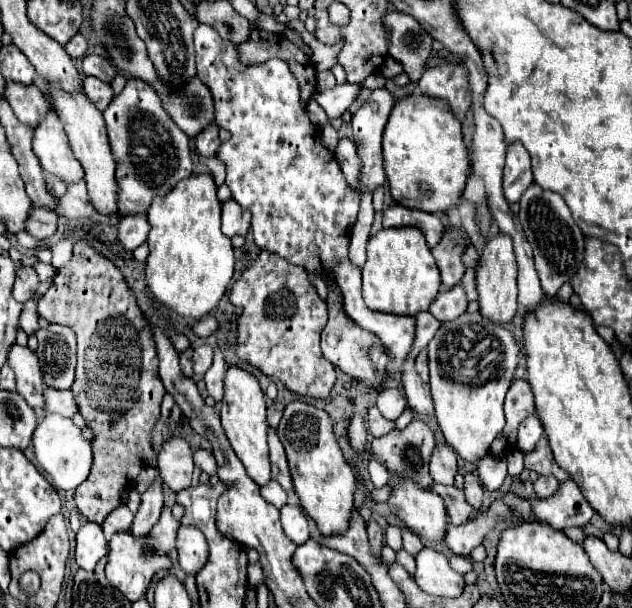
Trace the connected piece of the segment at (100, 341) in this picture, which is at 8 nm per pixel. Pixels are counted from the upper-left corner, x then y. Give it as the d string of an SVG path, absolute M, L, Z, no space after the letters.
M83 242L73 246L71 262L57 272L37 310L49 322L71 326L77 336L77 372L71 392L95 438L91 474L77 488L75 502L89 522L103 526L105 518L121 506L121 494L155 458L153 430L161 418L165 388L157 372L153 338L149 338L149 326L141 322L123 274Z

